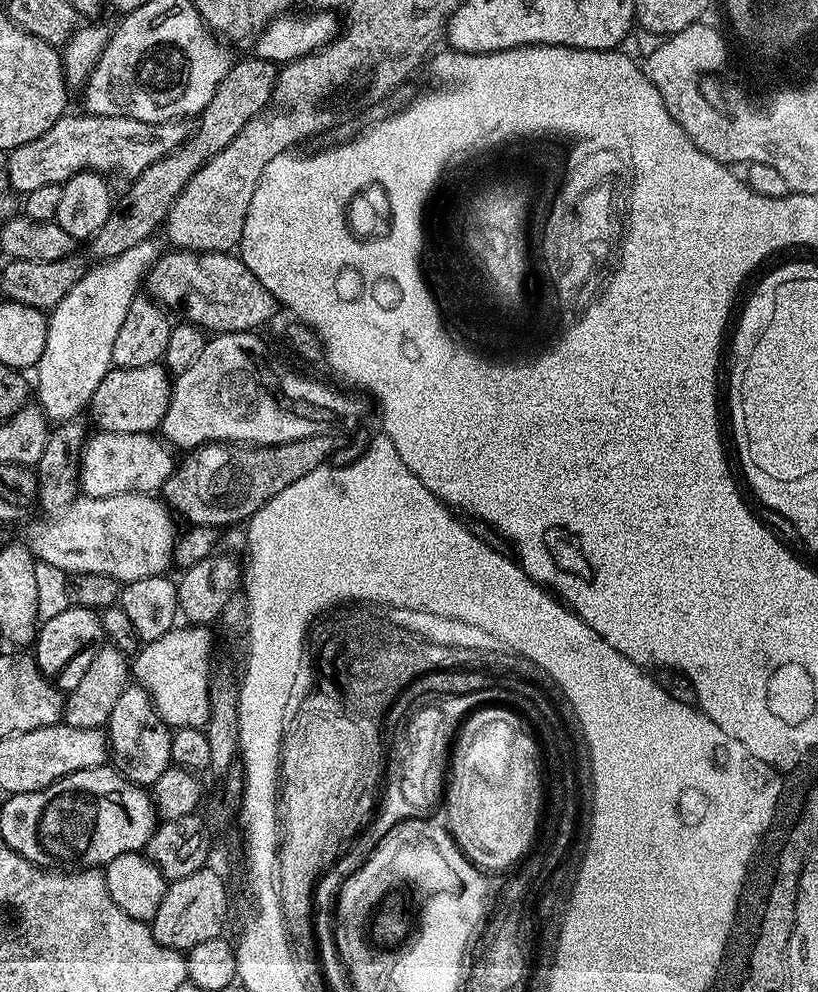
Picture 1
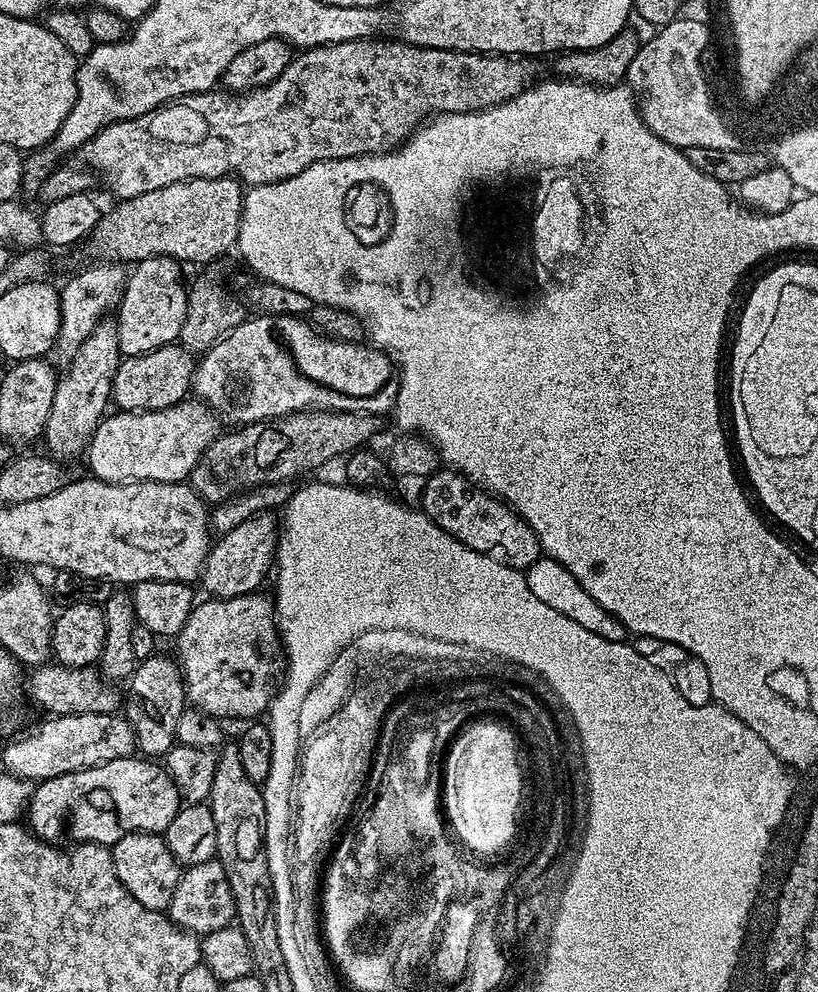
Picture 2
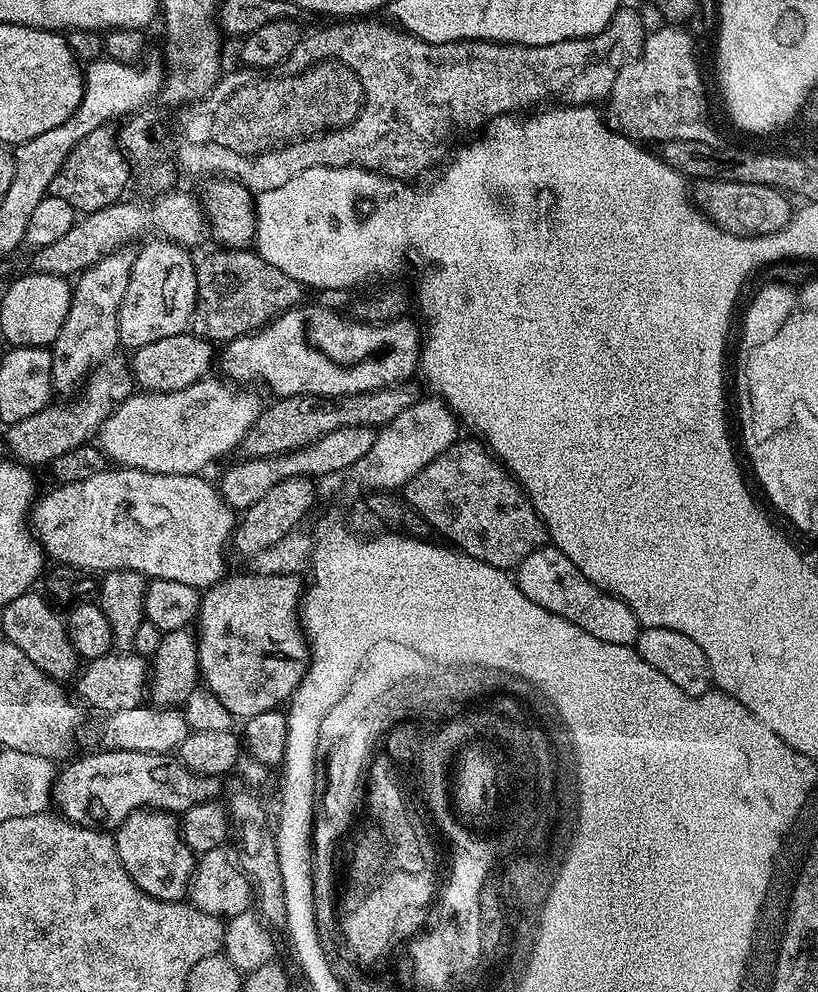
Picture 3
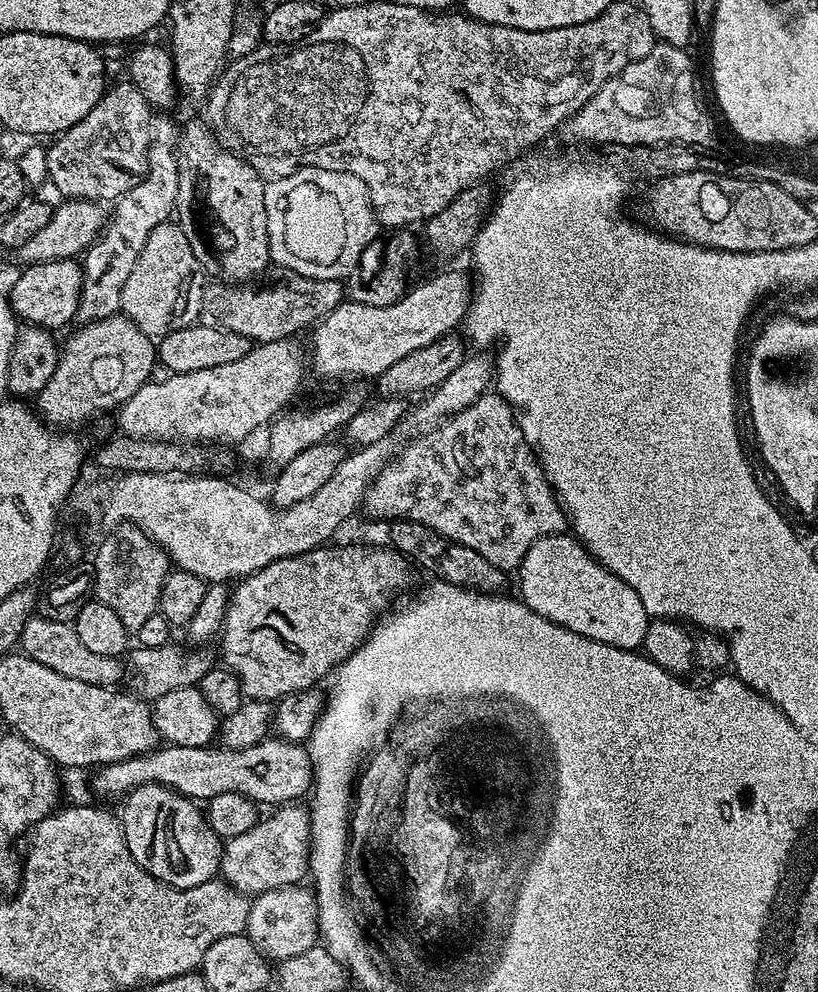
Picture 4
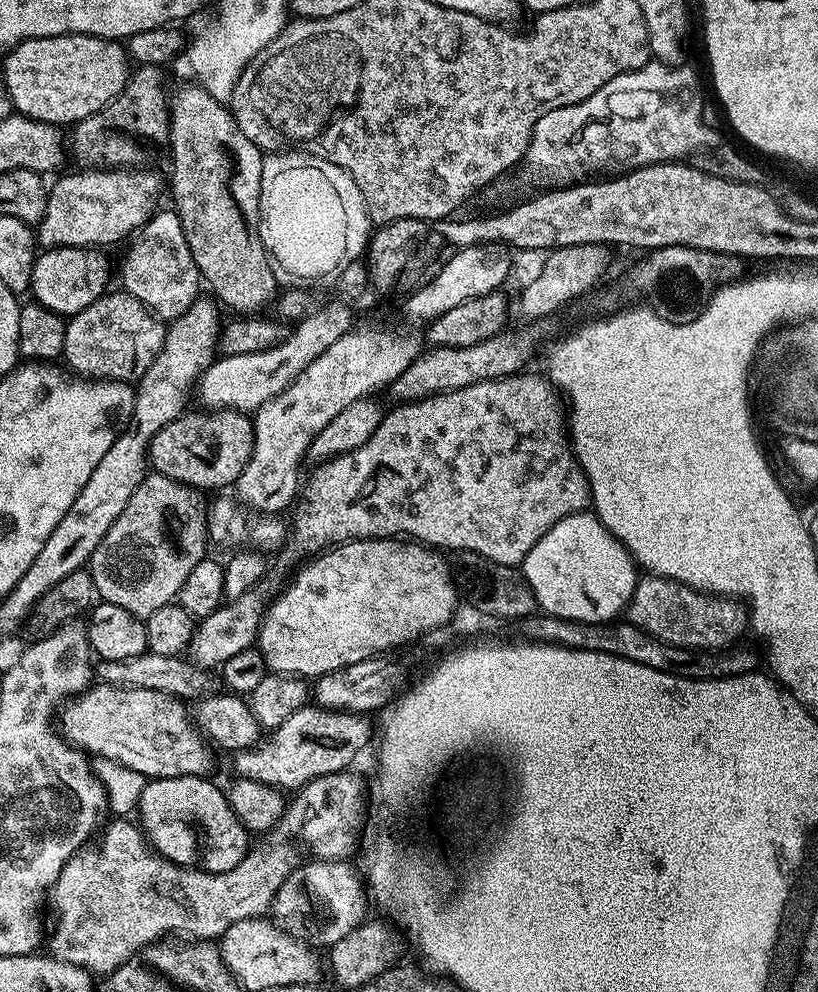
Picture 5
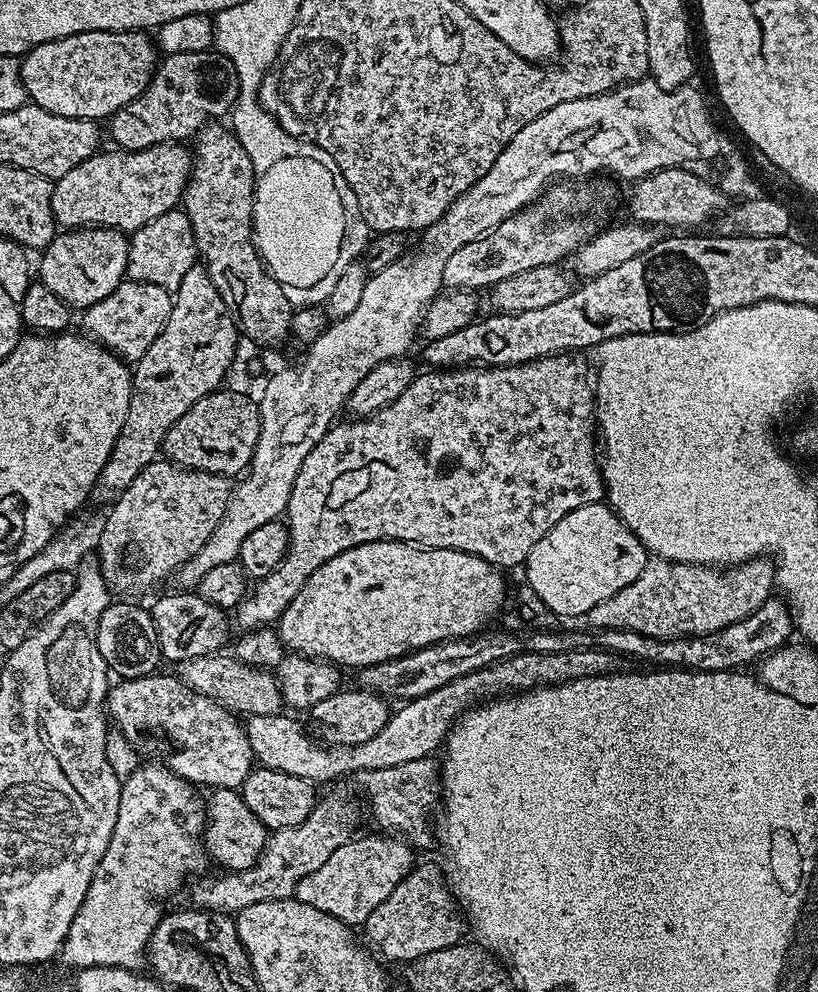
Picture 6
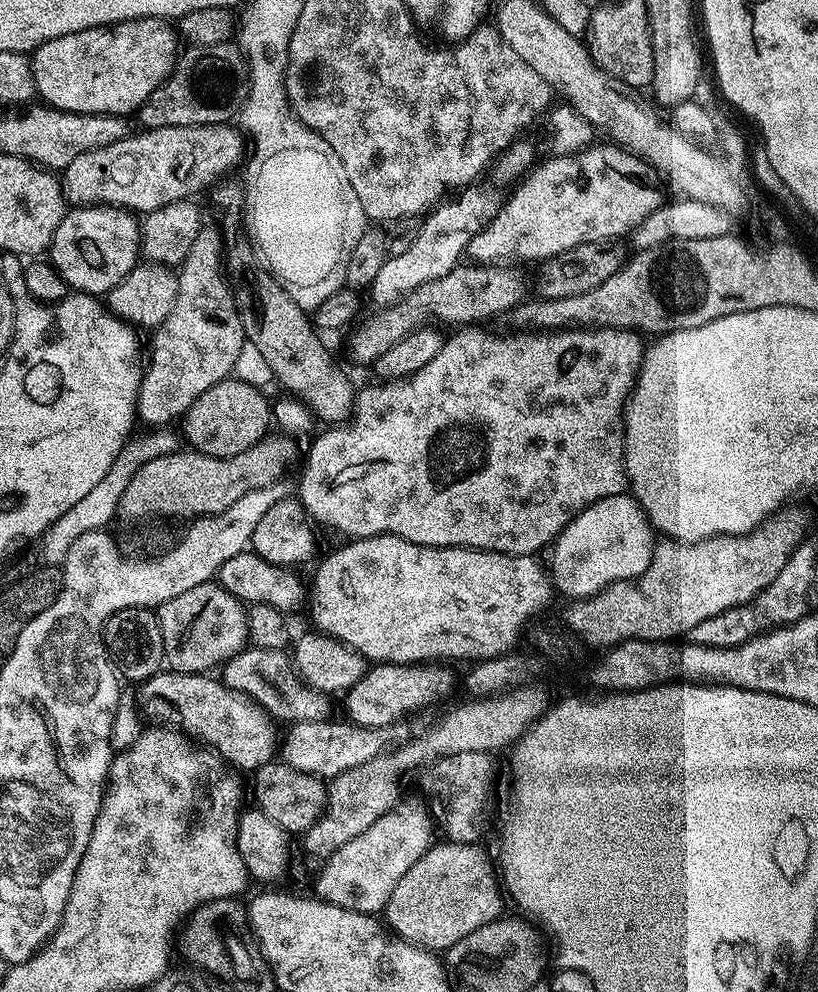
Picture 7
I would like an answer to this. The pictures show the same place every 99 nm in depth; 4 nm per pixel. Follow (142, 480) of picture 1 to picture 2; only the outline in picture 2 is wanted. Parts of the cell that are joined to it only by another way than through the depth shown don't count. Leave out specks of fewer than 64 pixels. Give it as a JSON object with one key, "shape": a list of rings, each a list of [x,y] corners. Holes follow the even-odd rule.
{"shape":[[[185,398],[172,408],[163,408],[153,412],[113,411],[105,415],[96,427],[92,441],[86,453],[86,468],[97,480],[105,480],[111,484],[135,482],[137,480],[153,480],[154,482],[184,482],[191,477],[194,466],[202,458],[202,454],[216,441],[217,413],[207,404],[196,398]]]}

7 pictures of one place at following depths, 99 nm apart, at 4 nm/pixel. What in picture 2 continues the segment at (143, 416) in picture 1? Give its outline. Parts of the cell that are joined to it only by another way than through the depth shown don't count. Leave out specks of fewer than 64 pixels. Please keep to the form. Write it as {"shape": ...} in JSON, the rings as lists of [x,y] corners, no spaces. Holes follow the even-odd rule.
{"shape":[[[179,343],[167,344],[146,354],[123,357],[112,379],[111,403],[122,412],[153,412],[172,408],[192,392],[197,361]]]}

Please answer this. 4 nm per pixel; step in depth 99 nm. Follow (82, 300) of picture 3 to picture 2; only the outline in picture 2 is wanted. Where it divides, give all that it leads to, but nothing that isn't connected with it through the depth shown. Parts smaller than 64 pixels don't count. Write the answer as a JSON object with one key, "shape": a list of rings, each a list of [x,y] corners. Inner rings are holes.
{"shape":[[[108,318],[102,319],[92,333],[75,349],[74,354],[76,354],[76,357],[73,358],[72,365],[65,370],[64,374],[62,372],[62,375],[56,381],[54,406],[50,406],[50,418],[46,422],[42,437],[42,444],[48,447],[45,448],[47,455],[51,456],[53,460],[61,462],[79,461],[87,453],[88,444],[92,441],[96,427],[100,425],[100,421],[104,419],[109,411],[112,399],[112,379],[122,359],[115,323]]]}

